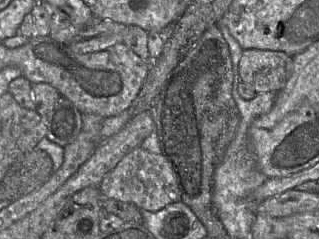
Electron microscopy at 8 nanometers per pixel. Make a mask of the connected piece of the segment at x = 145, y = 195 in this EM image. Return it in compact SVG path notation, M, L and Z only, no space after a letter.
M141 146L127 154L110 171L99 186L103 197L131 203L140 210L157 212L164 207L181 201L181 193L171 164L163 154L154 154Z

